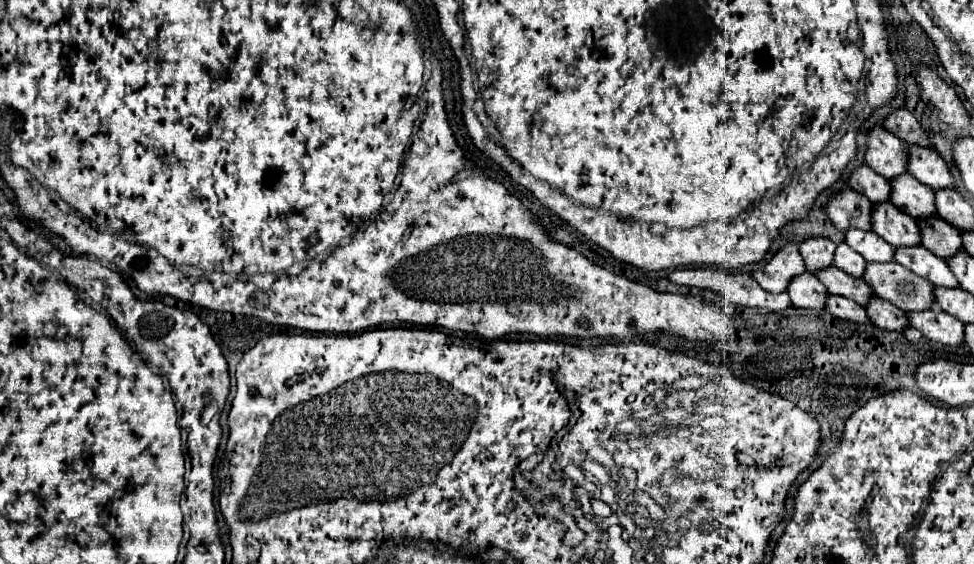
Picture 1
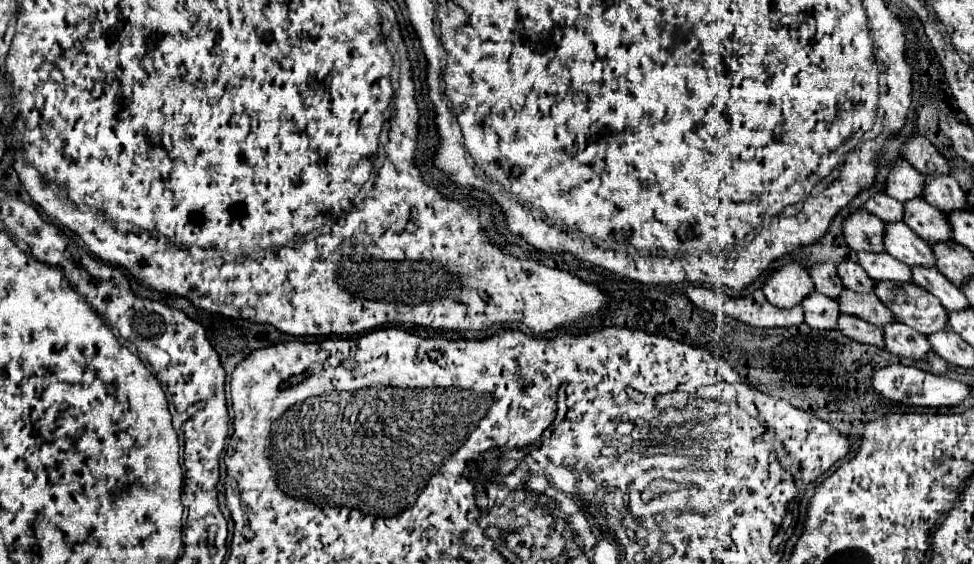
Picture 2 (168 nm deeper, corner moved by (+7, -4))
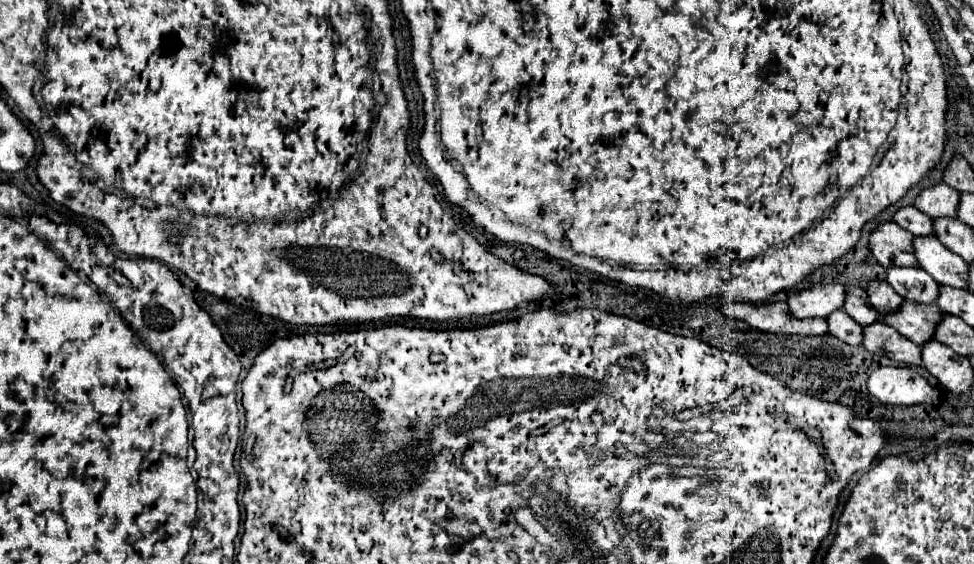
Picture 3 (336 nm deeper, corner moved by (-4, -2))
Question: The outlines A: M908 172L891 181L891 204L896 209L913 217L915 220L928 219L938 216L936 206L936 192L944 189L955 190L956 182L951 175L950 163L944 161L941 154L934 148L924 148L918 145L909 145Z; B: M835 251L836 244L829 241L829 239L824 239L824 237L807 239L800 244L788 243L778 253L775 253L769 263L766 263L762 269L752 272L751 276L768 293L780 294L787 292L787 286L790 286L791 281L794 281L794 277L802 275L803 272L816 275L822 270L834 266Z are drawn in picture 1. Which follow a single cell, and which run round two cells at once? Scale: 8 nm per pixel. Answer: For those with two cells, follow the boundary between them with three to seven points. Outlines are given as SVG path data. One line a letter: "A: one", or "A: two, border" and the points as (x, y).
A: two, border (908, 171), (916, 180), (935, 192)
B: two, border (799, 244), (800, 256), (806, 271)

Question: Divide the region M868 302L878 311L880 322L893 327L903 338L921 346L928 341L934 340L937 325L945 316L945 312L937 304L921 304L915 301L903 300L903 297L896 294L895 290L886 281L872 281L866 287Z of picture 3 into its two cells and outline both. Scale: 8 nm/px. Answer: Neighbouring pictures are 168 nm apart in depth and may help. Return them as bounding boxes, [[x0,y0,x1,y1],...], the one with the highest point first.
[[866,281,903,314],[879,300,945,346]]

